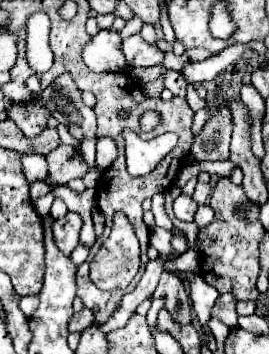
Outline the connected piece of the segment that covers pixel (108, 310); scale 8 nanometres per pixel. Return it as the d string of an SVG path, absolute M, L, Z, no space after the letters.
M88 264L78 266L78 276L76 278L78 278L78 298L82 298L84 306L88 310L92 310L96 322L104 324L114 314L114 310L120 306L120 300L128 290L112 290L112 292L98 290L94 286L94 282L90 280Z

